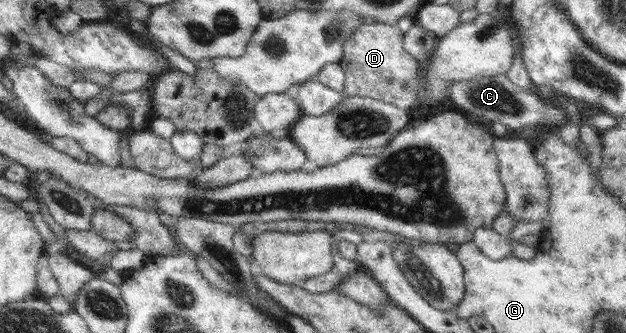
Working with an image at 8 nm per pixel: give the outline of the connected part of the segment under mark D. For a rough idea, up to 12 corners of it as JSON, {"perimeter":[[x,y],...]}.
{"perimeter":[[366,22],[342,45],[344,93],[409,110],[421,65],[398,26]]}

